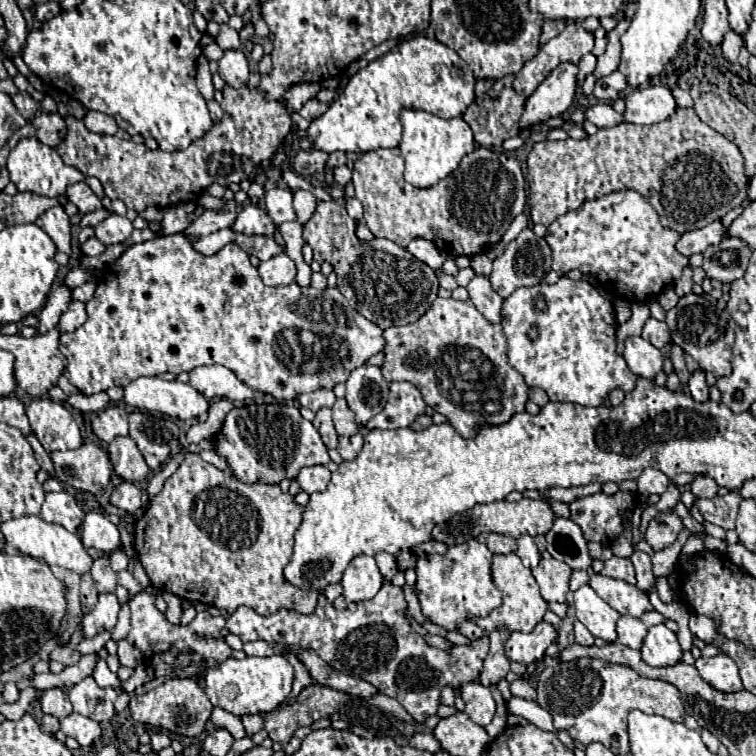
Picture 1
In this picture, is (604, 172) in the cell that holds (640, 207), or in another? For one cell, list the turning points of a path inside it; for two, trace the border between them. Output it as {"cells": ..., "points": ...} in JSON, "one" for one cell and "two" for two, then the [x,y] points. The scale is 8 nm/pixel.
{"cells":"two","points":[[581,205],[585,201],[593,200],[615,191],[635,189],[635,191],[649,198],[651,205],[659,214],[661,223],[669,229],[674,229]]}

